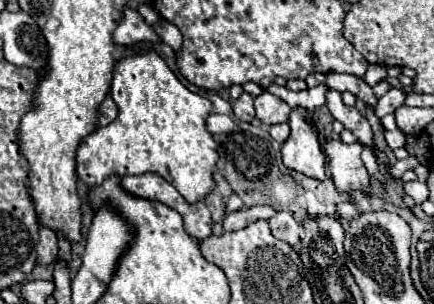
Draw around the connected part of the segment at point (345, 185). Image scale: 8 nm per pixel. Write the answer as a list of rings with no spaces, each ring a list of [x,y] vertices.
[[[323,139],[323,149],[329,157],[329,175],[335,181],[339,191],[353,191],[369,185],[369,173],[361,163],[361,143],[345,145],[341,141],[327,141]]]

